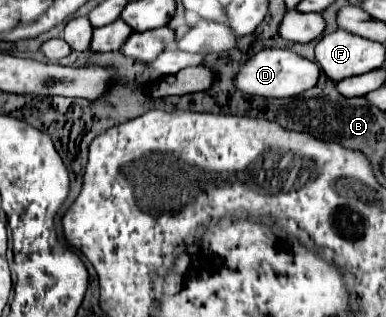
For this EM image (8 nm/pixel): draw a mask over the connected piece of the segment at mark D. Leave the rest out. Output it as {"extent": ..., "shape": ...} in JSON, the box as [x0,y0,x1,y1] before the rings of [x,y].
{"extent":[235,50,319,98],"shape":[[[261,50],[251,56],[245,64],[239,66],[235,74],[235,86],[251,96],[267,96],[267,98],[289,98],[297,96],[317,84],[319,66],[307,58],[297,56],[291,50]]]}

